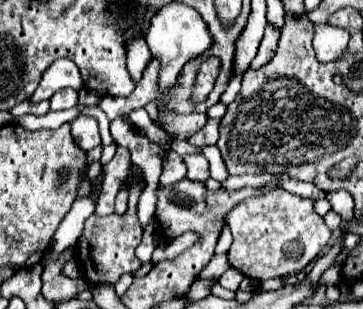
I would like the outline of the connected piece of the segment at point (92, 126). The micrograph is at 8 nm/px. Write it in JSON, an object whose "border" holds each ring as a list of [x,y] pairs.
{"border":[[[77,117],[73,123],[71,123],[71,135],[73,135],[73,141],[79,143],[79,147],[83,147],[83,151],[91,151],[93,147],[101,145],[101,135],[99,135],[99,129],[97,129],[97,119],[93,117]]]}

